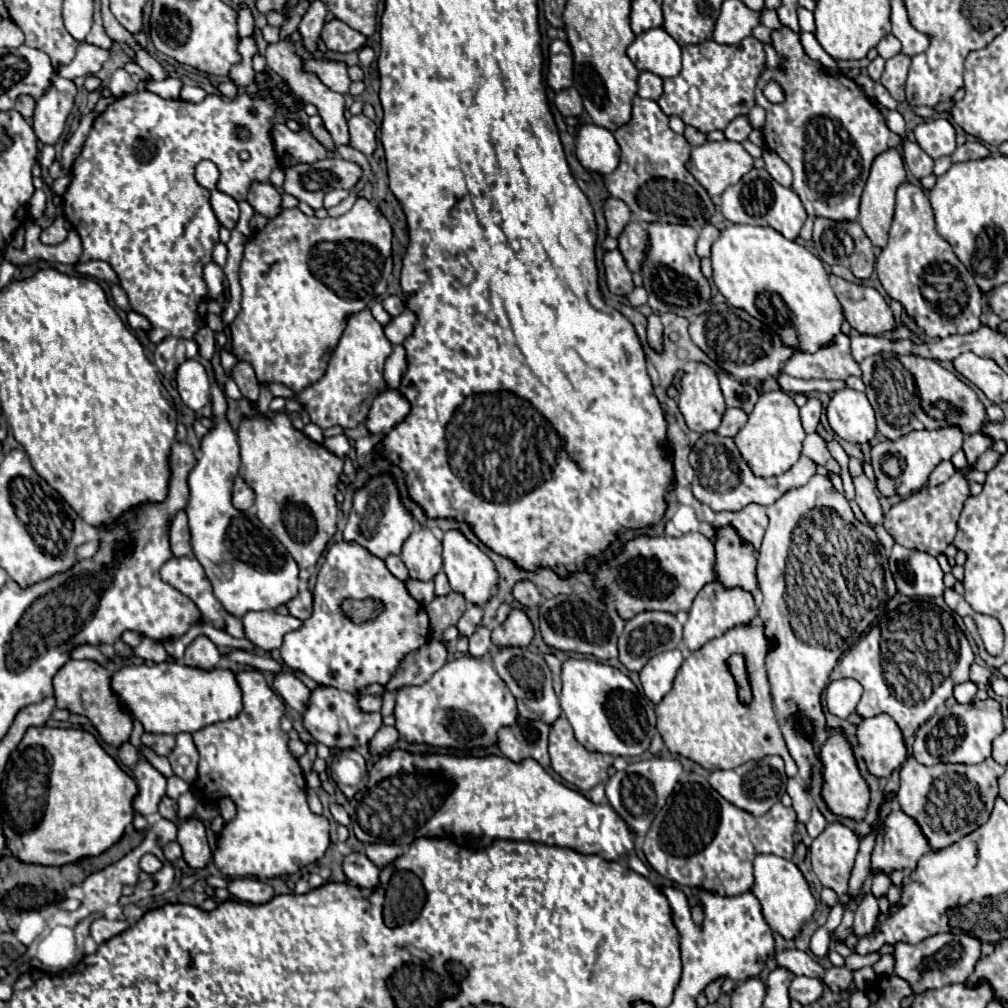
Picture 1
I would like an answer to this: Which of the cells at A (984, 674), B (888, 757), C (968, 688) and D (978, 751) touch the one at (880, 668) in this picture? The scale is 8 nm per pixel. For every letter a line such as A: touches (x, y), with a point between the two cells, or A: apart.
A: touches (969, 670)
B: touches (892, 719)
C: touches (961, 683)
D: touches (926, 720)

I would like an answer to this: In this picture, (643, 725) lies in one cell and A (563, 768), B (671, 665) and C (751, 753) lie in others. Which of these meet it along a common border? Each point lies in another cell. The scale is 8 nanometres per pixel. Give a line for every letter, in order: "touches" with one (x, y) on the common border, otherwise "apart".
A: touches (580, 742)
B: touches (649, 699)
C: touches (655, 719)

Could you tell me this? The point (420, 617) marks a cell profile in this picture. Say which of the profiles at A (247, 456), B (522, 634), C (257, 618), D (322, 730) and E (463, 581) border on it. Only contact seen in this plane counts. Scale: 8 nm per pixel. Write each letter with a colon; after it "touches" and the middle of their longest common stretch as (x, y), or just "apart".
A: touches (322, 556)
B: apart
C: touches (287, 633)
D: touches (339, 689)
E: apart

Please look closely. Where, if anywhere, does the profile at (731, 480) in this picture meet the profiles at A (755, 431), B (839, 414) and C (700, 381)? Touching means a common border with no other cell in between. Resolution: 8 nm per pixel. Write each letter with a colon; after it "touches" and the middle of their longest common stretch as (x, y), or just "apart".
A: touches (752, 471)
B: apart
C: touches (708, 431)

